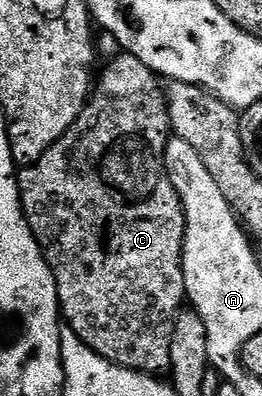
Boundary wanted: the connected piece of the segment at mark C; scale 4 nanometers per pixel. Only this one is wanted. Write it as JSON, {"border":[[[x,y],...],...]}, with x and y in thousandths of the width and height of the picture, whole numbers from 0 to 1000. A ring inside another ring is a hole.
{"border":[[[458,136],[447,152],[427,152],[397,172],[397,184],[378,184],[359,212],[359,230],[340,240],[321,275],[275,311],[275,326],[221,359],[206,359],[137,412],[80,422],[69,434],[69,462],[84,487],[76,515],[92,523],[92,545],[107,553],[115,581],[130,601],[153,614],[176,662],[195,672],[214,705],[214,730],[229,755],[229,793],[240,816],[313,854],[328,874],[344,874],[389,904],[458,919],[515,939],[557,939],[573,949],[607,952],[649,932],[649,864],[664,854],[664,823],[695,780],[710,768],[702,745],[702,523],[687,508],[679,480],[641,447],[626,417],[626,381],[649,346],[660,341],[649,288],[641,285],[641,247],[630,215],[615,194],[573,177],[527,146],[485,136]]]}

